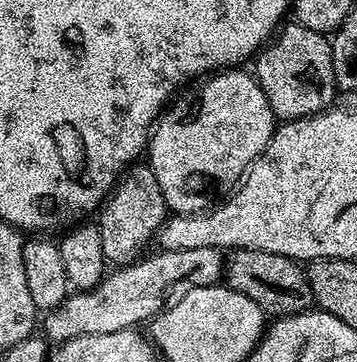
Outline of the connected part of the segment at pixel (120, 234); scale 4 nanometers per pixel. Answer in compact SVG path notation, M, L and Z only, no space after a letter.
M133 164L124 171L116 189L104 199L99 214L98 225L105 259L109 263L116 262L112 264L127 264L141 253L139 250L151 238L153 241L159 235L170 211L162 196L162 188L158 188L158 176L154 176L151 166Z

